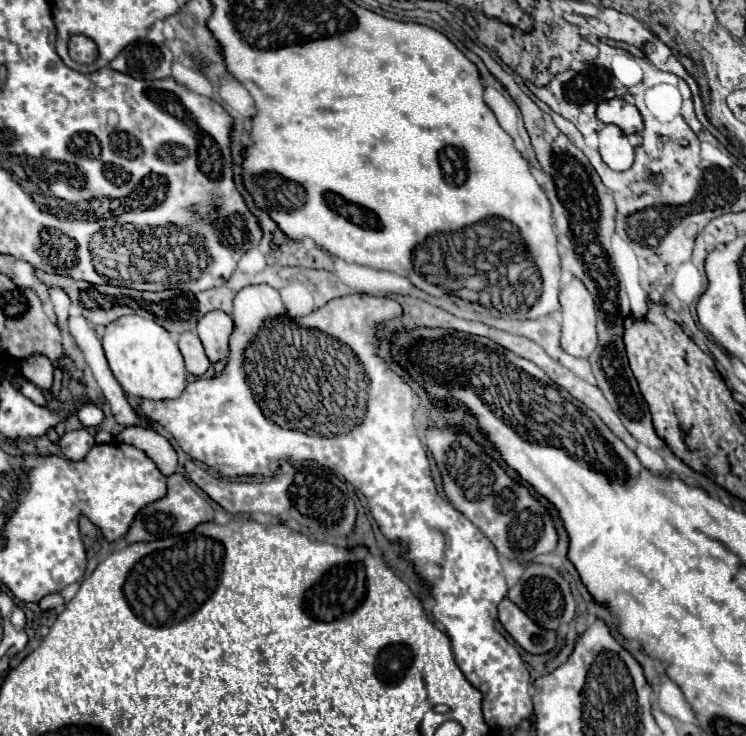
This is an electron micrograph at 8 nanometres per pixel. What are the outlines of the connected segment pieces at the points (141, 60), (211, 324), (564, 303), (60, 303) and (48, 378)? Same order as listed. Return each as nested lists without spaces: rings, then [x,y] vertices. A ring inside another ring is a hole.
[[[138,40],[128,44],[110,62],[110,68],[144,80],[168,78],[172,68],[172,52],[166,44],[158,46],[148,40]]]
[[[212,310],[198,320],[198,336],[210,362],[228,358],[228,338],[232,334],[232,318],[222,310]]]
[[[574,278],[560,292],[562,348],[578,358],[588,356],[596,344],[596,306],[582,280]]]
[[[50,286],[48,292],[50,292],[50,300],[52,300],[52,304],[54,304],[54,310],[56,310],[58,318],[64,320],[64,318],[68,316],[68,306],[70,306],[68,294],[66,294],[62,288],[58,288],[58,286]]]
[[[30,356],[22,362],[20,372],[26,380],[30,380],[32,384],[40,386],[40,388],[52,388],[52,380],[54,380],[54,366],[48,358],[44,356]]]

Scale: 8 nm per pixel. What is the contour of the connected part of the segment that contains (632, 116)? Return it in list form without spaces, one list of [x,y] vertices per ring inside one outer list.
[[[622,98],[600,102],[596,108],[596,114],[602,122],[618,126],[624,134],[636,134],[636,132],[642,132],[644,128],[638,108]]]

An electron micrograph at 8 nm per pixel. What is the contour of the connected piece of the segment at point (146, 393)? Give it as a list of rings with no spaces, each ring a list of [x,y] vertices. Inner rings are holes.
[[[122,316],[120,320],[106,326],[102,346],[110,370],[126,394],[148,400],[166,400],[178,398],[186,386],[186,368],[184,358],[178,350],[178,338],[180,334],[168,334],[154,322],[154,318]],[[170,335],[176,336],[176,342]]]

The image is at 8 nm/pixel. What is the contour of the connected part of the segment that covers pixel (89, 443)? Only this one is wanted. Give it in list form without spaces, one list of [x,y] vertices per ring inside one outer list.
[[[84,428],[74,430],[74,432],[66,432],[60,438],[60,448],[68,460],[82,460],[94,444],[96,444],[94,436]]]

